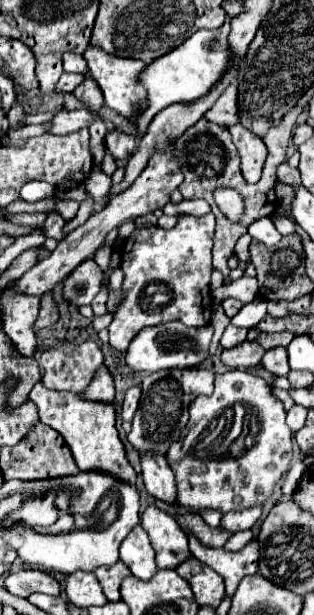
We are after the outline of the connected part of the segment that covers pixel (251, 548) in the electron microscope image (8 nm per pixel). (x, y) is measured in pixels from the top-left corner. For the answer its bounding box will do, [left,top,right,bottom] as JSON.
[190,533,260,597]

